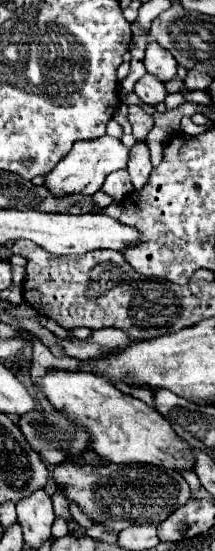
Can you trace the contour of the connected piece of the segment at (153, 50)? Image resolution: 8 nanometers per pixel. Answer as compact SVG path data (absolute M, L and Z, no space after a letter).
M155 42L147 44L143 64L145 64L145 68L147 68L149 74L155 74L163 82L169 82L177 74L177 62L171 56L171 52L167 52L165 48L161 48Z

